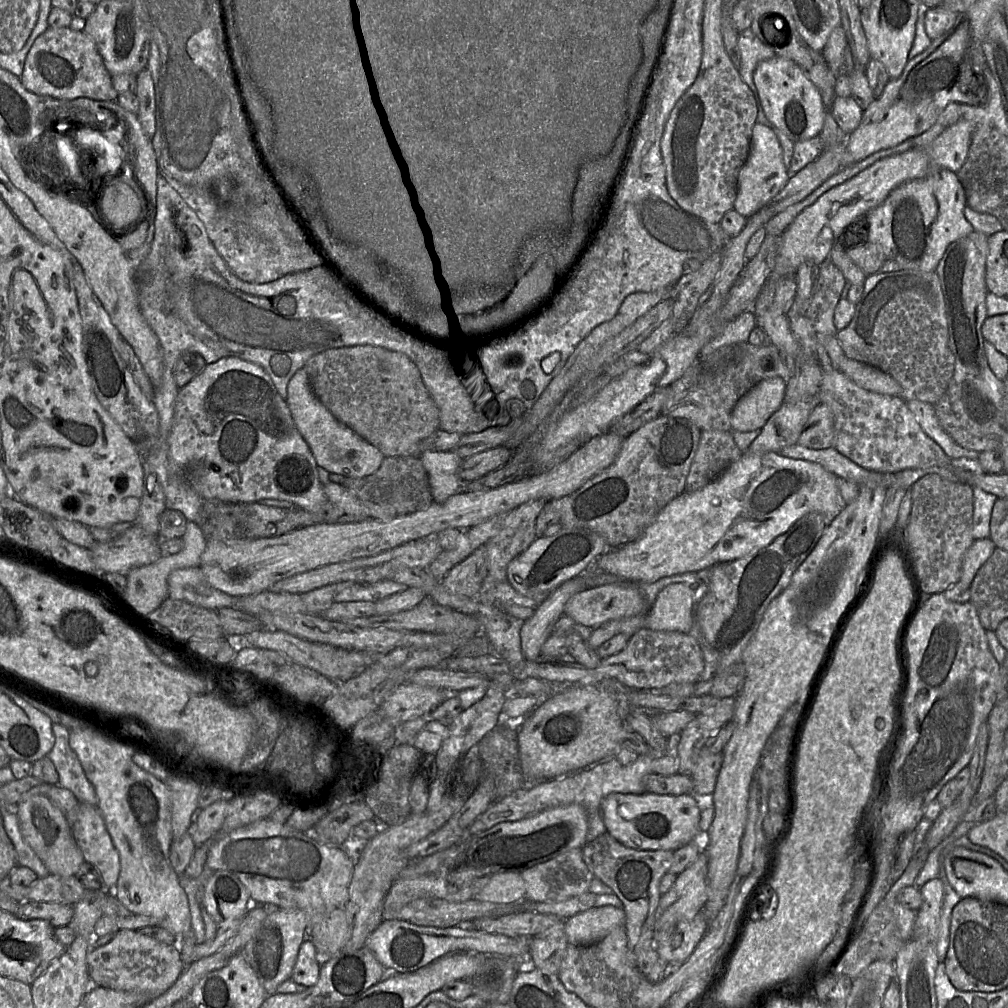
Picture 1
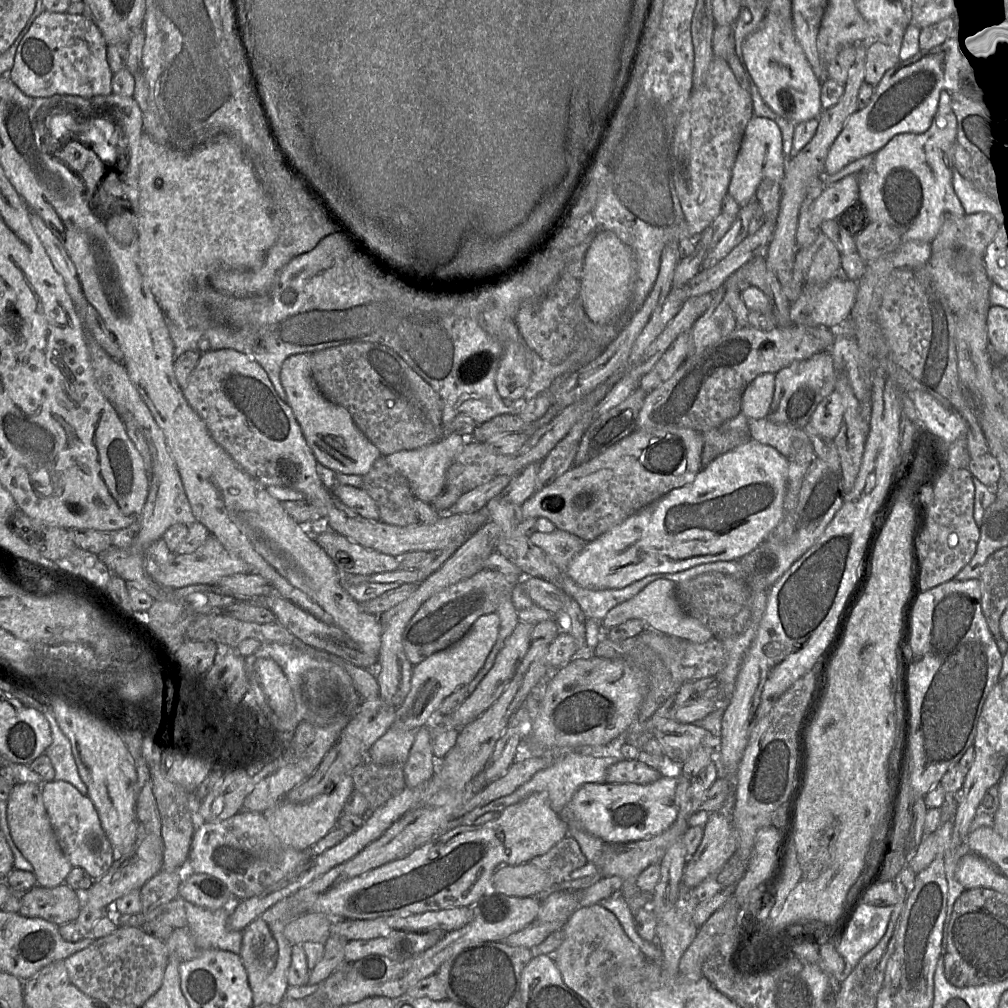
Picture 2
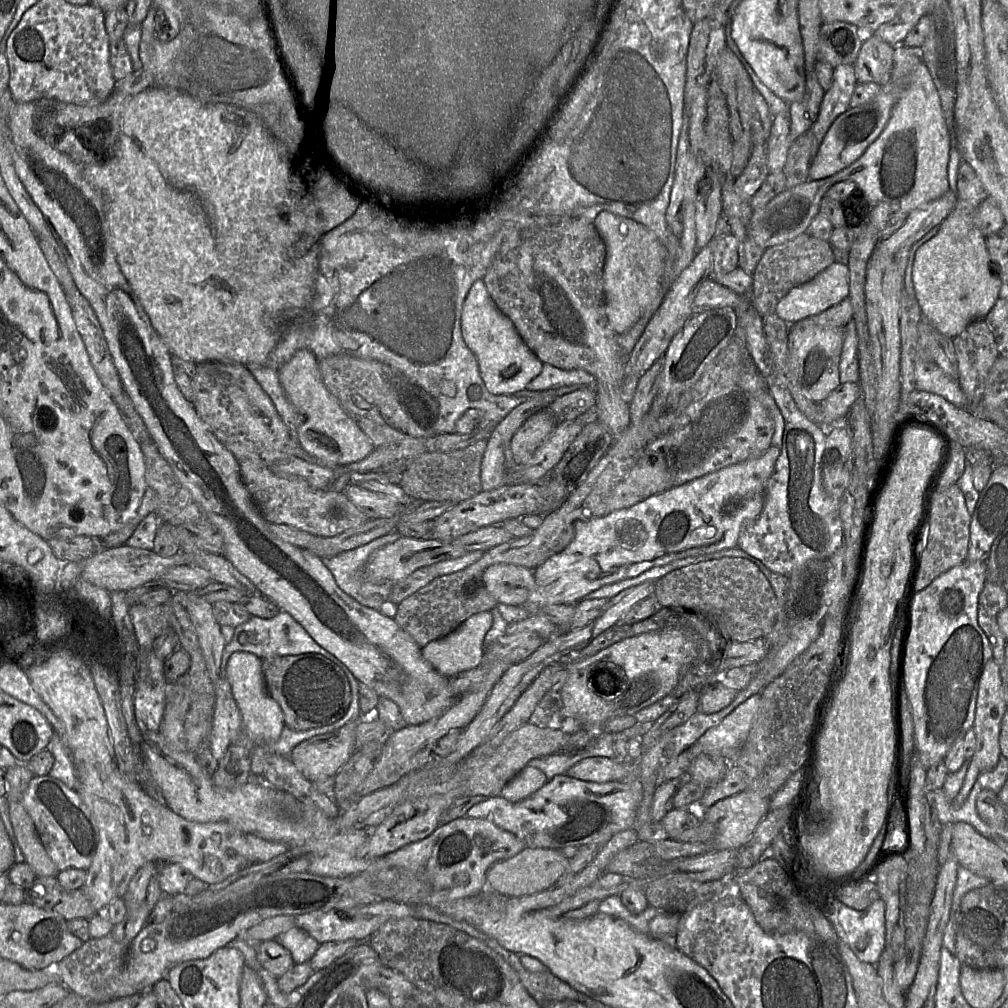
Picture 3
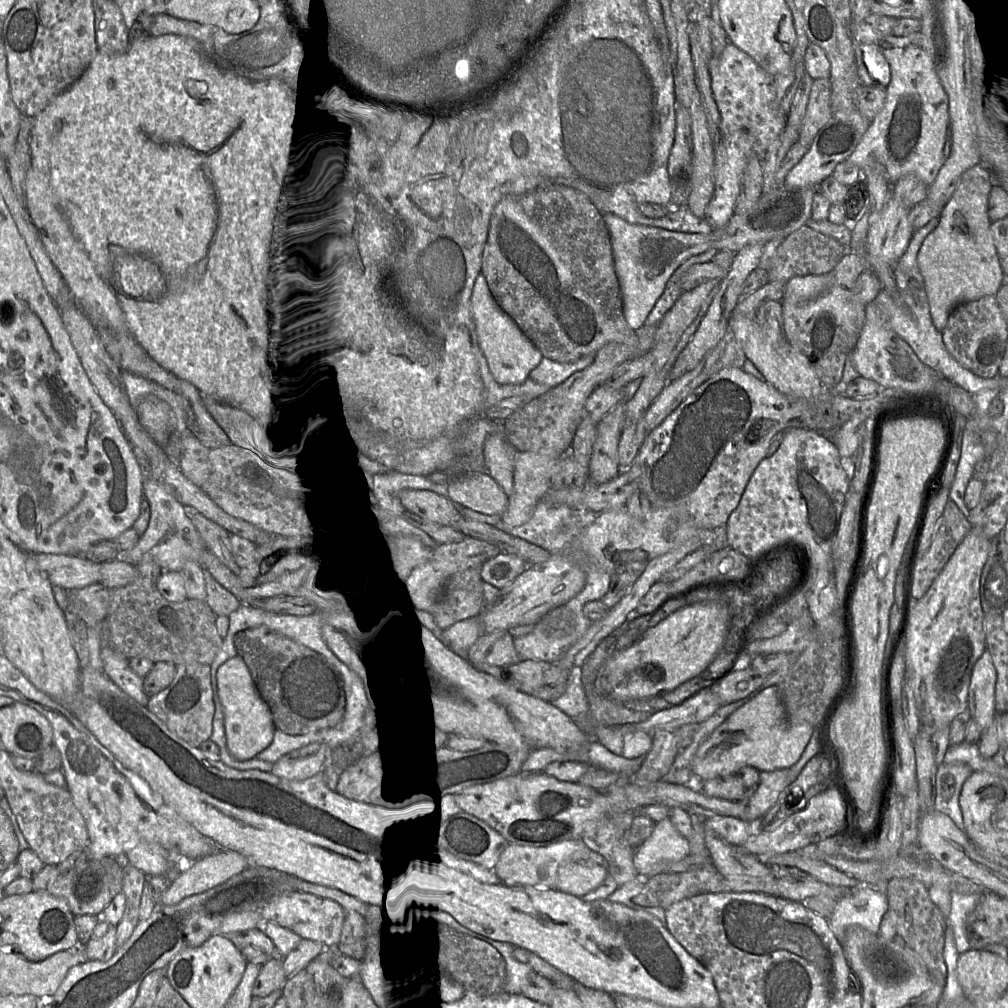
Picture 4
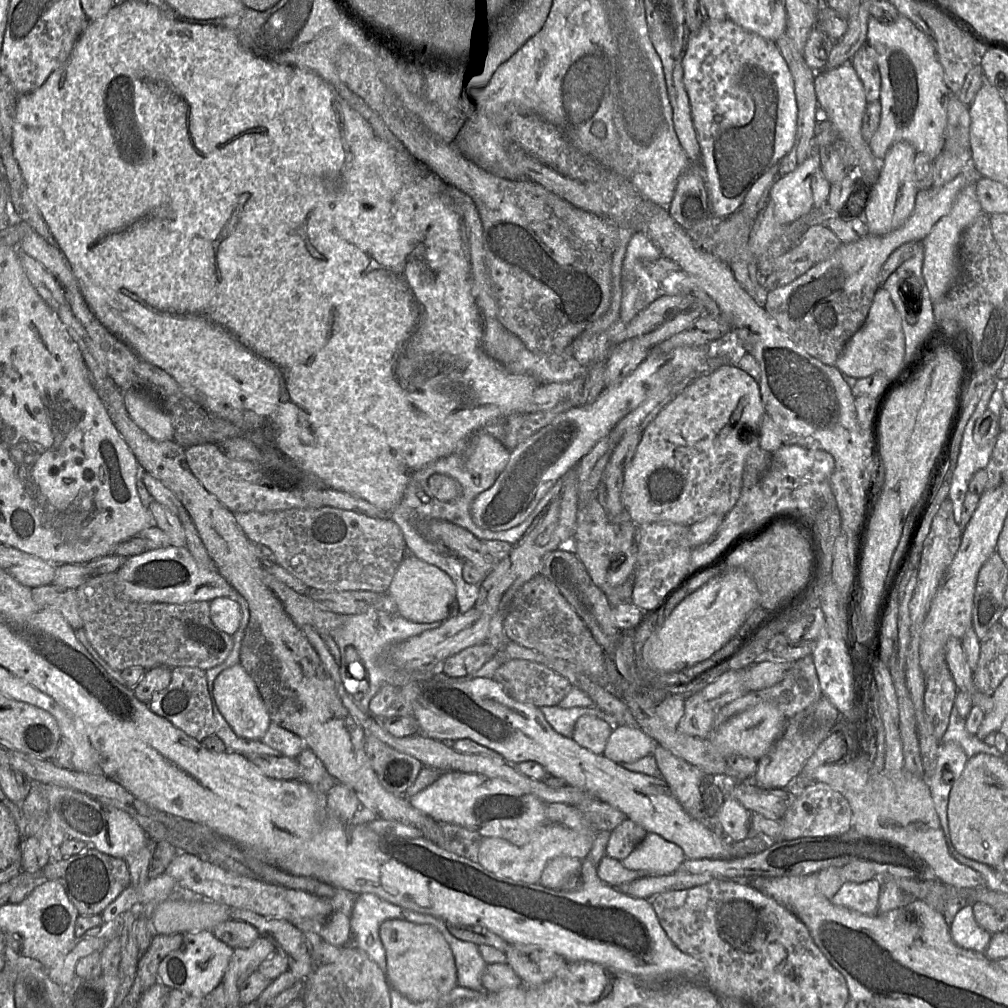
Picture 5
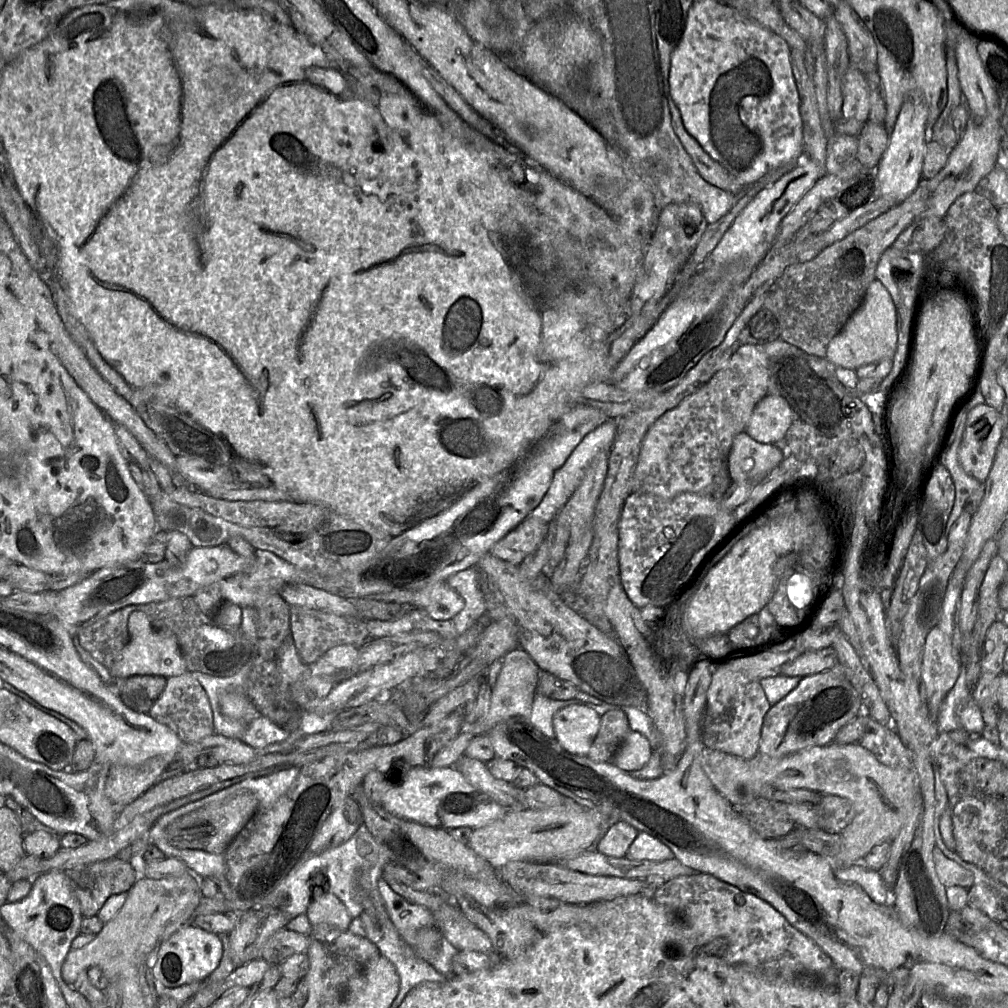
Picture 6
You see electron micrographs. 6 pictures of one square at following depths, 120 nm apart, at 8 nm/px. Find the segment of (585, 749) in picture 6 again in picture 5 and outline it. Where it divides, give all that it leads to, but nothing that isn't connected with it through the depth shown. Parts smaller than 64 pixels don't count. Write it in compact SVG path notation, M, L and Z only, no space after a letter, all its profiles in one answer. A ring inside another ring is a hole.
M584 715L575 723L571 738L594 754L603 754L612 728L596 716Z

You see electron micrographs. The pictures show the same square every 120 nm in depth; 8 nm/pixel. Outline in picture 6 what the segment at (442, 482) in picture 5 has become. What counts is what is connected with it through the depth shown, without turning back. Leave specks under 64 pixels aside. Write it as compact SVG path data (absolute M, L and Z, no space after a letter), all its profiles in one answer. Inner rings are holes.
M471 567L455 573L446 581L464 600L464 608L452 619L458 635L486 613L486 600L481 589L480 573Z

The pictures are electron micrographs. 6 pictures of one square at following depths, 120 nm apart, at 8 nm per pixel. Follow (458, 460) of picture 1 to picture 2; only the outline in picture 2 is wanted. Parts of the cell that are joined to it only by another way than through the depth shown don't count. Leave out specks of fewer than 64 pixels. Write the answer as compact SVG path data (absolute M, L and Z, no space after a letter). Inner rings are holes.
M445 436L438 441L412 450L401 450L385 457L387 462L403 475L417 500L431 503L446 487L447 471L464 446L466 437Z

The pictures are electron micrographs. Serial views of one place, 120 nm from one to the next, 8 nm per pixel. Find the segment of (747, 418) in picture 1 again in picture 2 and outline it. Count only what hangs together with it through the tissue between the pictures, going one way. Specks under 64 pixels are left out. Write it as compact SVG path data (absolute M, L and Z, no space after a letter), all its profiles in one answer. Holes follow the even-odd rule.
M775 373L758 375L745 389L741 414L748 419L765 418L769 412L775 388Z

